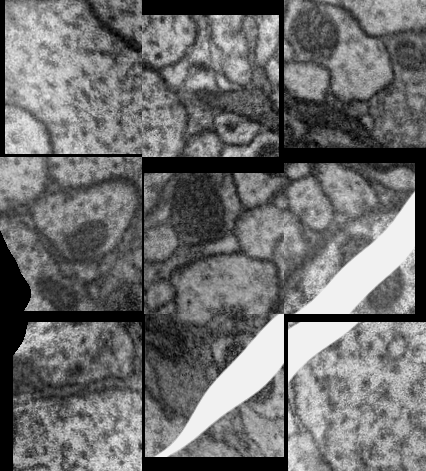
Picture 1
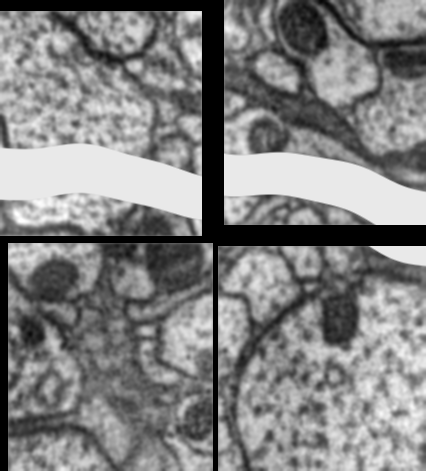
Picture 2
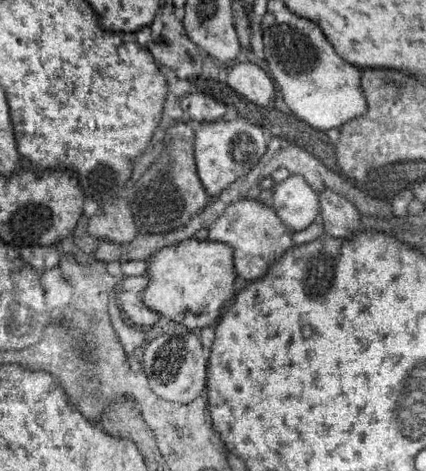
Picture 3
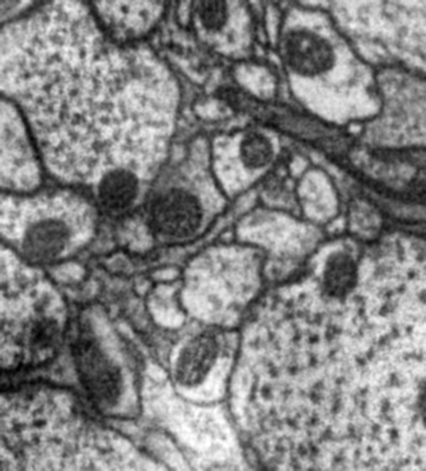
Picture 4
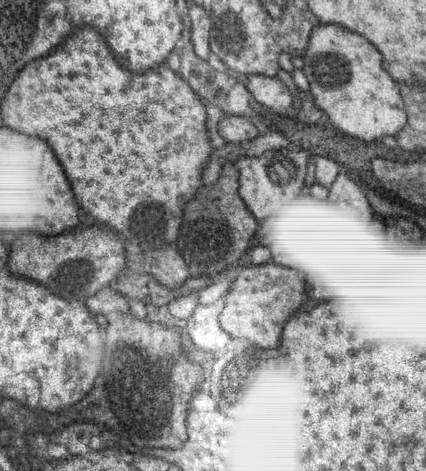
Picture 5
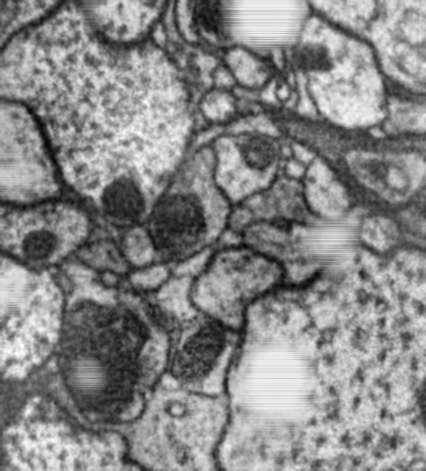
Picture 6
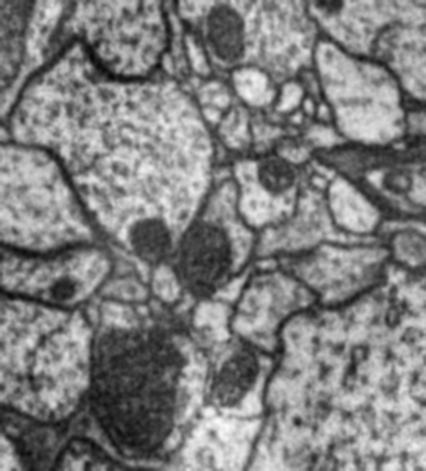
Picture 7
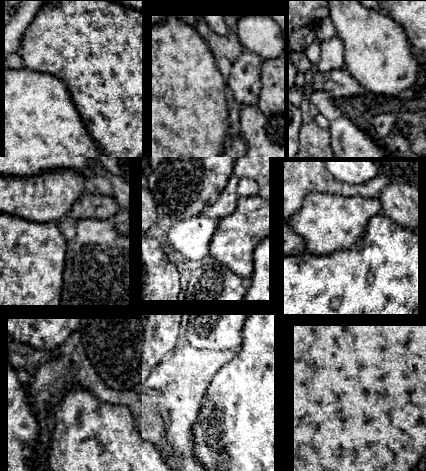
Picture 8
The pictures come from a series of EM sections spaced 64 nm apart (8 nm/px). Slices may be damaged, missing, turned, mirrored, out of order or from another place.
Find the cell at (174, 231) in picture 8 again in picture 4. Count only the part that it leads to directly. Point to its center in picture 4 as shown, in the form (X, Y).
(162, 301)

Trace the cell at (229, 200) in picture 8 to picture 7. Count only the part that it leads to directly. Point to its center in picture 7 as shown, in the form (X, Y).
(232, 292)

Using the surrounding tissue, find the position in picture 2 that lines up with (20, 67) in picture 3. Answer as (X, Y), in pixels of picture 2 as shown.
(15, 91)

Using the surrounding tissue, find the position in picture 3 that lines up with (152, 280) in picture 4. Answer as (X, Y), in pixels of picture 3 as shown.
(131, 274)

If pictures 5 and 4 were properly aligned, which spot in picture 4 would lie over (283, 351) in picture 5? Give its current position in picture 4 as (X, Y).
(245, 333)

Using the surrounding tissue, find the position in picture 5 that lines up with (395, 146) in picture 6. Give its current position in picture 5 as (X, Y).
(419, 154)

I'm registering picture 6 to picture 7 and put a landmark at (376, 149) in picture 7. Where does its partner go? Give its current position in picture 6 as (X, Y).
(360, 135)

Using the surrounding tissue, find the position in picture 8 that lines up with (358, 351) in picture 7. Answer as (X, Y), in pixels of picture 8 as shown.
(334, 299)

